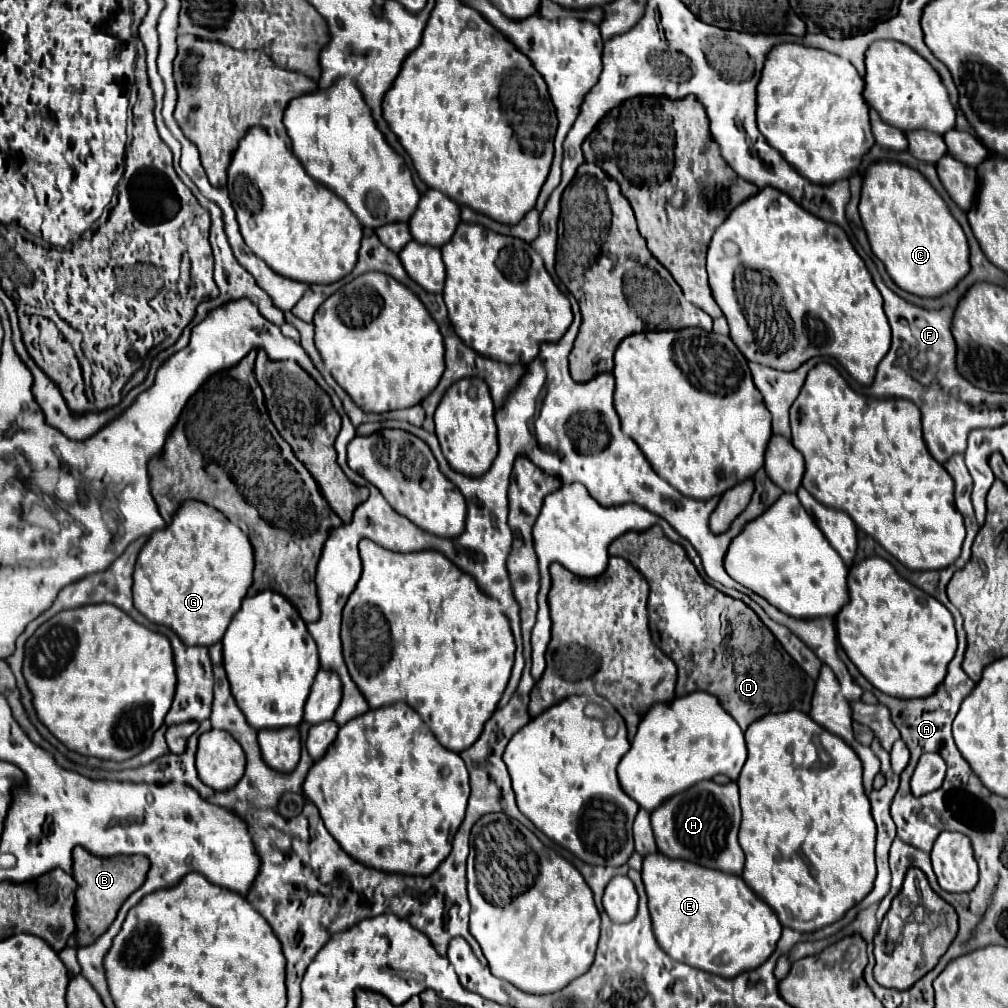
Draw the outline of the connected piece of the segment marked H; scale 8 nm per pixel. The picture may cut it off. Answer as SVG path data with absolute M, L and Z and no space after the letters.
M701 781L687 791L673 795L665 803L661 803L657 811L651 813L651 825L661 853L673 859L687 859L703 867L719 869L733 875L741 875L745 865L745 855L737 841L739 823L741 809L735 781L729 781L727 785Z

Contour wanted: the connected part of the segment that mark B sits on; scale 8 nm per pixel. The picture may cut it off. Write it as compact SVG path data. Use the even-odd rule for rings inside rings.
M83 847L73 849L73 877L79 883L77 903L75 903L75 921L77 921L77 939L79 945L95 943L105 929L115 921L123 901L137 891L149 871L151 863L145 855L115 855L115 857L95 857Z

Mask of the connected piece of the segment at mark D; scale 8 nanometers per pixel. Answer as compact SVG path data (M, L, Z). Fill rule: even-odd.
M659 525L647 529L647 531L627 531L625 535L617 537L609 545L609 553L615 557L627 559L635 569L643 573L647 579L651 593L649 593L649 629L653 643L665 653L675 659L677 665L677 695L685 695L691 691L707 691L719 699L723 709L739 723L739 727L745 731L753 721L769 715L769 713L779 713L779 711L789 711L797 709L803 713L809 713L811 709L811 695L813 695L813 685L815 681L793 661L791 657L785 655L783 647L775 639L775 635L763 625L763 621L757 617L753 609L747 605L741 607L741 615L737 615L737 635L729 635L729 659L725 659L723 649L721 649L721 621L719 615L723 611L725 595L717 591L715 587L707 585L703 577L697 573L695 565L689 561L685 549L673 541L669 541Z

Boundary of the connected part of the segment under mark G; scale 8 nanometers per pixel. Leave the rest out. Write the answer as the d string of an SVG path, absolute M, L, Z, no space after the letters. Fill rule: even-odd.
M201 501L181 503L171 525L153 531L133 573L135 607L157 625L173 629L185 645L211 647L223 639L251 585L253 547L227 517Z

